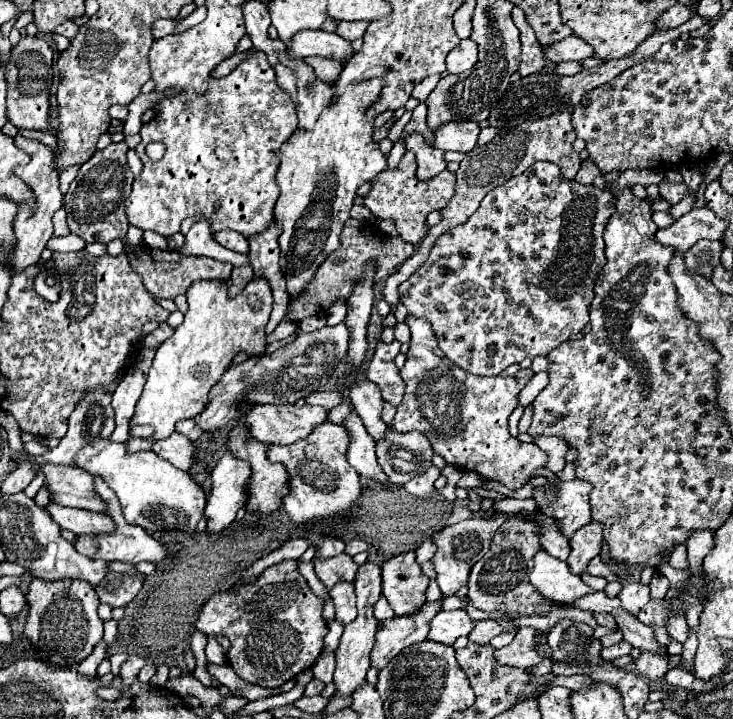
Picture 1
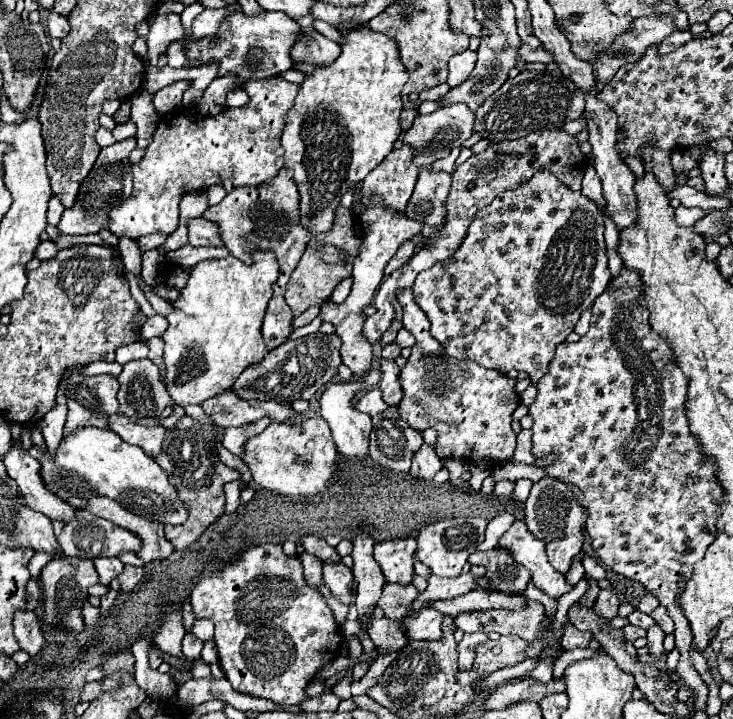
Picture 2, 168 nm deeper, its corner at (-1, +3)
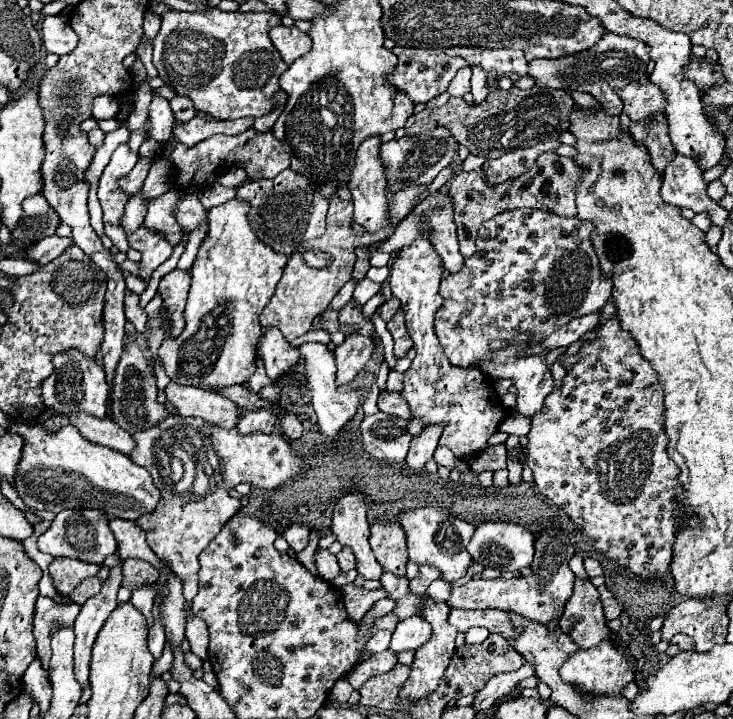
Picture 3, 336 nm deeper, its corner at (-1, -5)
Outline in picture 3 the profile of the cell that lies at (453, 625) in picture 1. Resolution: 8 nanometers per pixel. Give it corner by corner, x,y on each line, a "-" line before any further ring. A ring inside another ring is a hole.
412,616
408,620
398,622
398,626
392,634
390,650
396,654
402,650
418,650
430,638
432,638
432,626
428,626
428,622
424,618

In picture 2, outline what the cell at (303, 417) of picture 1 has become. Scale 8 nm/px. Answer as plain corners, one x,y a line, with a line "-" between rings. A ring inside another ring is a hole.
232,390
222,392
208,402
202,402
204,412
212,418
216,426
230,428
256,422
264,416
272,418
274,422
286,422
296,412
290,406
282,406
278,402
260,402
260,400
242,400

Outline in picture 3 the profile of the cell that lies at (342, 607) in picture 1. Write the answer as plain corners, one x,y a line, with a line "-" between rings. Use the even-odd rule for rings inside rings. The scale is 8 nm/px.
320,550
316,552
316,566
318,566
318,576
324,578
326,582
334,580
340,574
336,556
332,556
328,550

